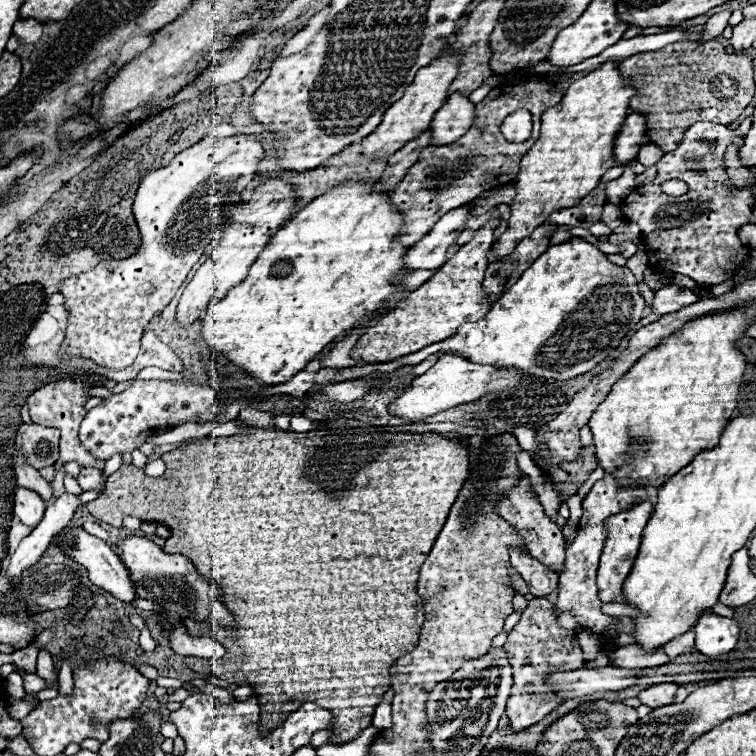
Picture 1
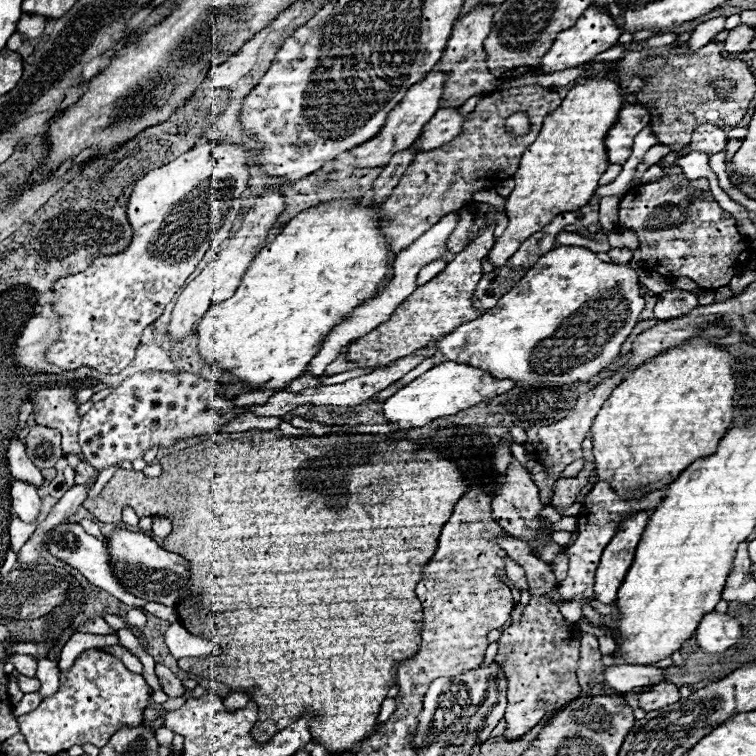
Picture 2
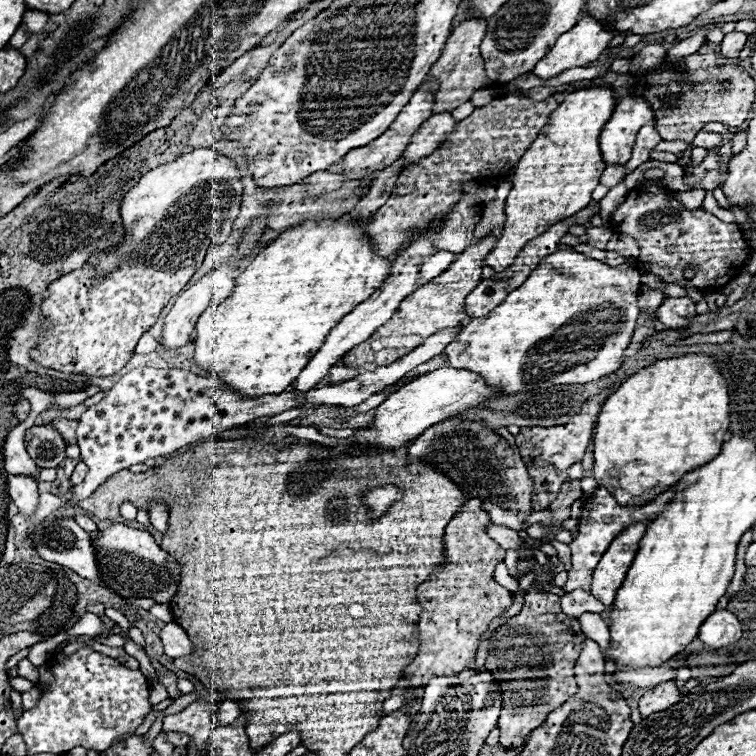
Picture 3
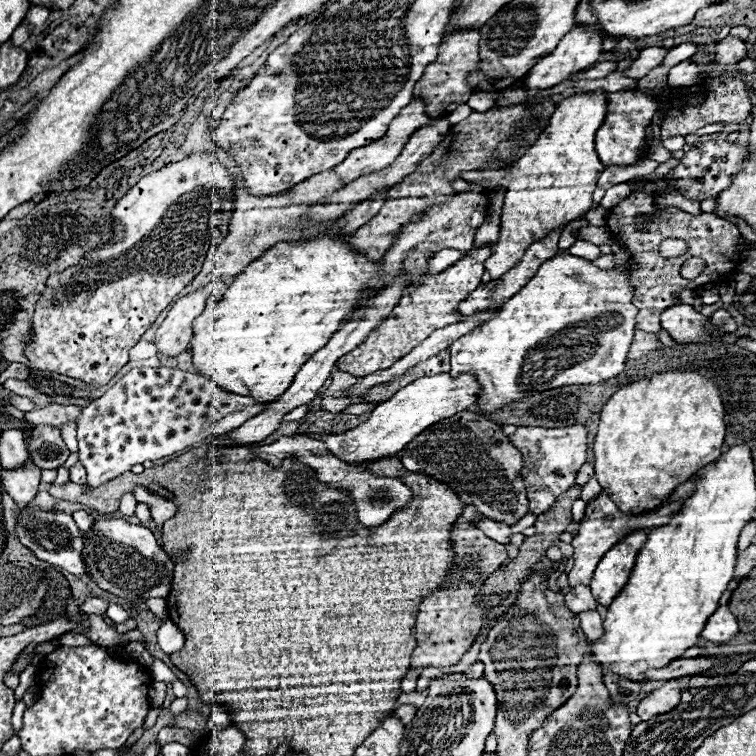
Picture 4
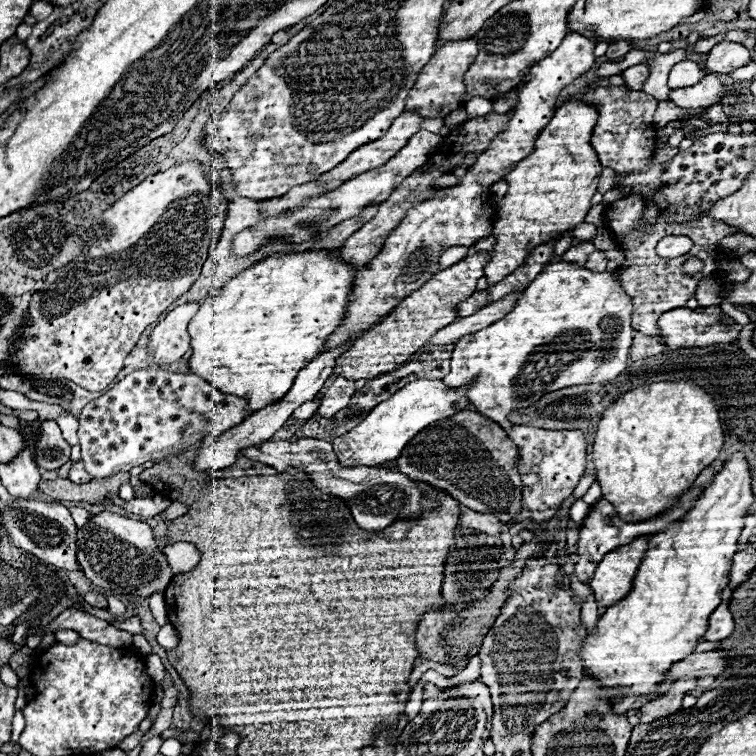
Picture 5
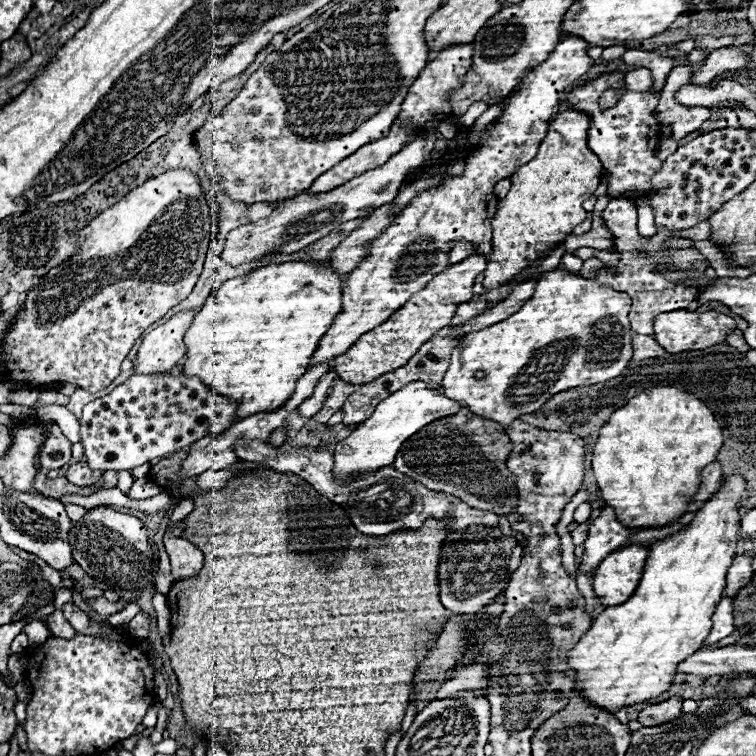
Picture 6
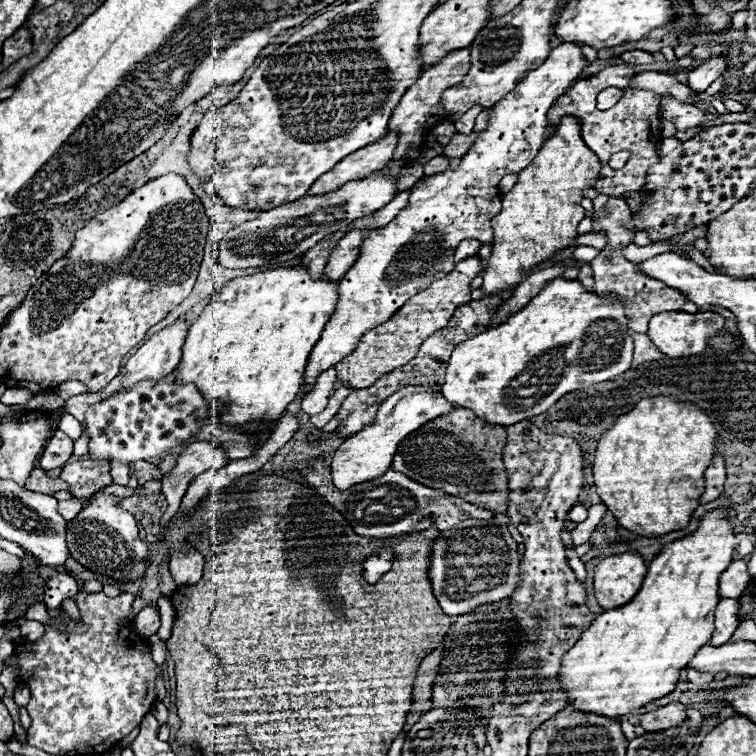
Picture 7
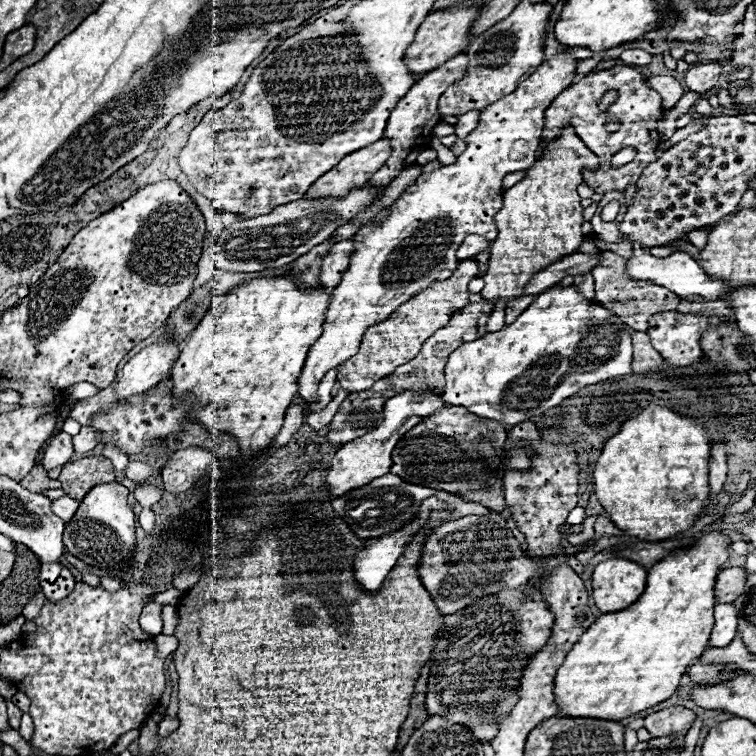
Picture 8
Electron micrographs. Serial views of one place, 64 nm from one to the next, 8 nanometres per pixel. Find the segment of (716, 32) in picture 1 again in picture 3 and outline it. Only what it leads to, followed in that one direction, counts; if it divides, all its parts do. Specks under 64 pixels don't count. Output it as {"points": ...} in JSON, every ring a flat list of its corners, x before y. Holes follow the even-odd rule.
{"points":[[708,24,708,26,702,26,702,28,698,28,698,30,694,32,694,36,692,36,692,38,686,38,686,40,682,40,682,42,674,44,674,46,668,50,666,64,678,64,682,56,686,58,688,54,696,52,696,50,704,44,704,40,706,40,706,32,704,32,704,28,716,28,716,26,718,26,718,24]]}

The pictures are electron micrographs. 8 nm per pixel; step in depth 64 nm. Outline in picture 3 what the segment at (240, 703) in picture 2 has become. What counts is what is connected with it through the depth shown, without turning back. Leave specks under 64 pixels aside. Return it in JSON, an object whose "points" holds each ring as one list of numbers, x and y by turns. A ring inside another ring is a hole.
{"points":[[224,700,220,703,217,713,214,717,218,718,220,725,227,725,232,723,235,718,241,714,241,705,235,700]]}

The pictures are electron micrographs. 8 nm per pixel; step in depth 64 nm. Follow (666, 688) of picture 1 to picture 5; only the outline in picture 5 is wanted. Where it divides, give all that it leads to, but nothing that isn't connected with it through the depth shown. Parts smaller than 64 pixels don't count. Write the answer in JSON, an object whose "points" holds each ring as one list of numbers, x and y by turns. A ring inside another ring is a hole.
{"points":[[678,682,672,686,672,690,648,704,644,704,640,710,638,710,638,718,640,722,644,724,650,724,658,718,666,718,666,716,672,716,676,710,680,710,680,704,682,704,682,698,684,698,684,692,678,690]]}

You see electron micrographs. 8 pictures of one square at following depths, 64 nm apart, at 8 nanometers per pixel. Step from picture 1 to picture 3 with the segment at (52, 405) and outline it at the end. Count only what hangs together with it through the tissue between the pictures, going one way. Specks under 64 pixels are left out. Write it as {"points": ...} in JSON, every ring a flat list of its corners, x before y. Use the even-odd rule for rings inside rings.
{"points":[[56,420,56,422,52,422,52,426,64,436,66,442,74,442,76,440,76,434,74,434,74,430,78,426,76,420]]}

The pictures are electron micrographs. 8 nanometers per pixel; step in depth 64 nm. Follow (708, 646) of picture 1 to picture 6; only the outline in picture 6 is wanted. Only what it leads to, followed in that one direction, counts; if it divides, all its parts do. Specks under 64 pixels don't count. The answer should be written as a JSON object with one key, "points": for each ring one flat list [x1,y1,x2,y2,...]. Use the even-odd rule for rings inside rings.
{"points":[[722,598,712,616,712,632,706,638,706,644,716,644,734,632,734,616,732,616,732,598]]}

